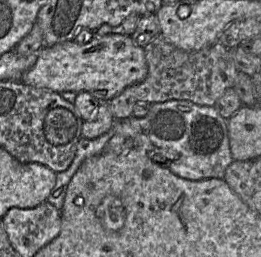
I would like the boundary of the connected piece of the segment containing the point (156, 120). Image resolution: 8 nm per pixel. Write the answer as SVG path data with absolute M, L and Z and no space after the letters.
M189 100L157 102L151 104L149 112L142 118L130 116L116 120L106 133L97 138L81 137L71 165L65 171L56 173L56 184L46 199L50 204L62 210L67 186L75 172L85 159L101 154L115 134L131 137L134 146L143 149L150 159L188 180L224 179L227 167L233 162L227 120L214 106L200 106Z

